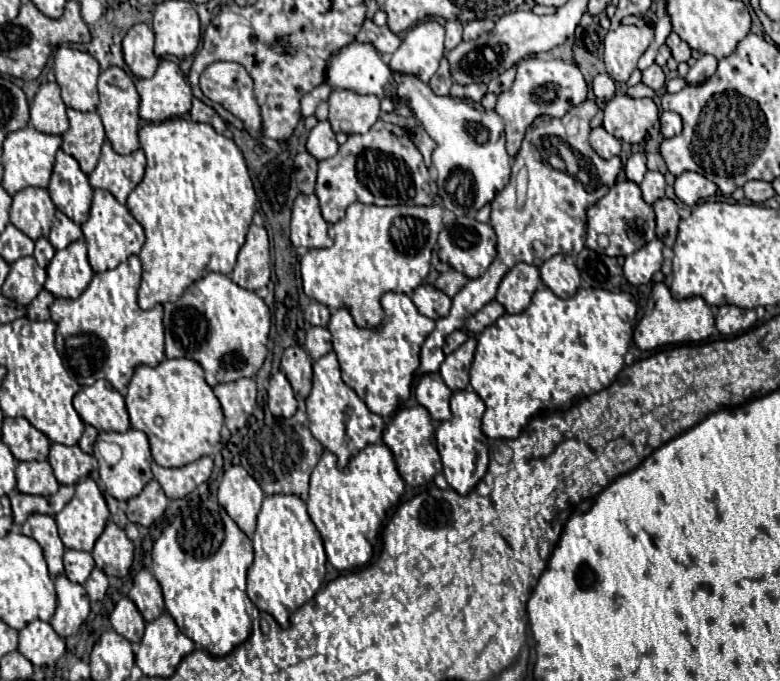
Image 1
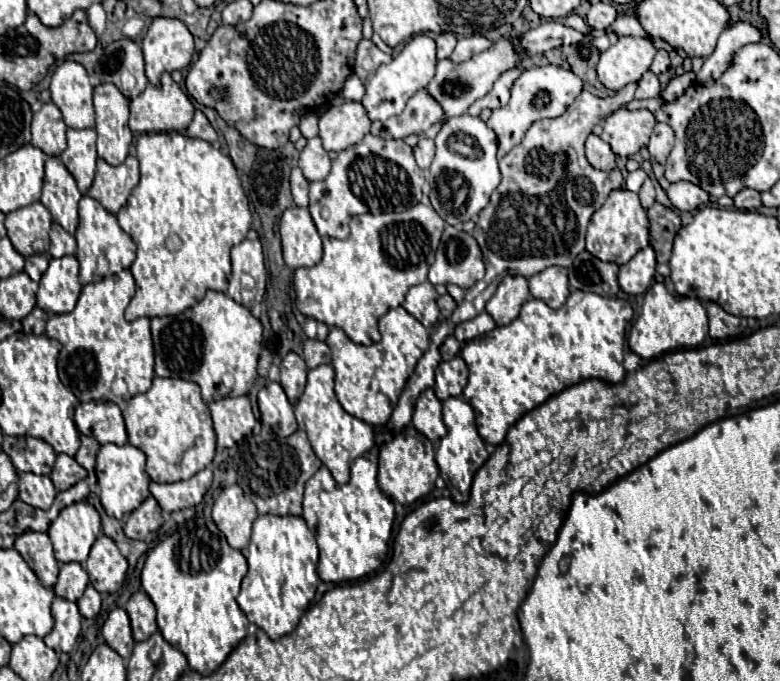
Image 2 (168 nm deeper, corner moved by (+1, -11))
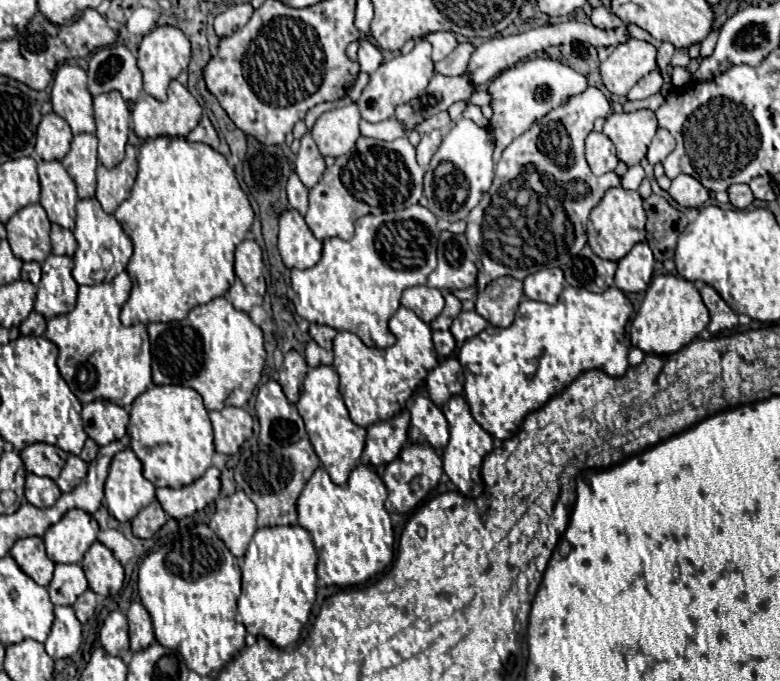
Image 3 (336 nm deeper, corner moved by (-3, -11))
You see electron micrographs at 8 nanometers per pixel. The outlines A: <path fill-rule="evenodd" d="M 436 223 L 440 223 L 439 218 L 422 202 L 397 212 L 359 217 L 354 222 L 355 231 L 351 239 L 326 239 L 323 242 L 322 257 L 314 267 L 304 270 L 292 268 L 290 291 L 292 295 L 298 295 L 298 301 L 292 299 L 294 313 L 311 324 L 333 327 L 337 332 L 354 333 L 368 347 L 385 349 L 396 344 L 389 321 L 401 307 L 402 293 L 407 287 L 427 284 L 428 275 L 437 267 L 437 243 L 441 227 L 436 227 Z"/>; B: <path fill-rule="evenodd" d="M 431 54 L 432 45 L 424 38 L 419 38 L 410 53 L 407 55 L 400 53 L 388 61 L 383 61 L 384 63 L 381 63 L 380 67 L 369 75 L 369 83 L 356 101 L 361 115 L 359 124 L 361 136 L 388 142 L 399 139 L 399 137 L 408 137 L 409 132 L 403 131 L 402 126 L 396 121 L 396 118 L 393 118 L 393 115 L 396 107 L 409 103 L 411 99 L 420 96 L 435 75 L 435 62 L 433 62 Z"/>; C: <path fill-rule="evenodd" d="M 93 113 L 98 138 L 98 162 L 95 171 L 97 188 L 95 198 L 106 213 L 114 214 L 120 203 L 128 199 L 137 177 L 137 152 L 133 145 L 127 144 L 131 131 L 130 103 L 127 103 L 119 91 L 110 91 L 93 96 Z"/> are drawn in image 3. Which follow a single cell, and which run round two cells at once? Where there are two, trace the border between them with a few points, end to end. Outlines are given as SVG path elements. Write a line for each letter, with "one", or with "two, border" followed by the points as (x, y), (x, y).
A: one
B: two, border (392, 118), (378, 122), (369, 122), (364, 118), (361, 119)
C: two, border (127, 144), (124, 147), (123, 157), (113, 167), (99, 164)

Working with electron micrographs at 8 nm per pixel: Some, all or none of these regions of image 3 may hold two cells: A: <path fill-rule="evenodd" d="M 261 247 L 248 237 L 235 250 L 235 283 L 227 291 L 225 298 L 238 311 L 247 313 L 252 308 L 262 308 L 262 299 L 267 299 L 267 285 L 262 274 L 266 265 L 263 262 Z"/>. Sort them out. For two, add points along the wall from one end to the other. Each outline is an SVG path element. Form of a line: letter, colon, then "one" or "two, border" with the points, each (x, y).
A: one

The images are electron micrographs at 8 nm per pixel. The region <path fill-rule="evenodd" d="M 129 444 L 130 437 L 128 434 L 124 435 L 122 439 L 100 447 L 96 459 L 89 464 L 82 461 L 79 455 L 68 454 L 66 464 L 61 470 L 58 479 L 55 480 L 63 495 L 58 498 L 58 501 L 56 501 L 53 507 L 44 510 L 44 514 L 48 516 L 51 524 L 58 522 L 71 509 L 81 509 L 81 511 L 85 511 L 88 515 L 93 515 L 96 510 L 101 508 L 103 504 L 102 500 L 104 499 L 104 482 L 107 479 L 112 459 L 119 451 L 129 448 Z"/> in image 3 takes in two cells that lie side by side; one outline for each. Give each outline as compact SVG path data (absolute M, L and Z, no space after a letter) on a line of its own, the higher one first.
M127 434L116 442L100 447L96 459L89 463L86 477L78 487L64 493L53 507L44 510L51 524L58 522L71 509L81 509L88 515L93 515L101 508L104 499L104 482L107 479L112 459L119 451L129 448L129 444L130 437Z
M68 454L66 464L57 480L55 480L62 494L76 489L86 477L89 464L80 459L79 455Z

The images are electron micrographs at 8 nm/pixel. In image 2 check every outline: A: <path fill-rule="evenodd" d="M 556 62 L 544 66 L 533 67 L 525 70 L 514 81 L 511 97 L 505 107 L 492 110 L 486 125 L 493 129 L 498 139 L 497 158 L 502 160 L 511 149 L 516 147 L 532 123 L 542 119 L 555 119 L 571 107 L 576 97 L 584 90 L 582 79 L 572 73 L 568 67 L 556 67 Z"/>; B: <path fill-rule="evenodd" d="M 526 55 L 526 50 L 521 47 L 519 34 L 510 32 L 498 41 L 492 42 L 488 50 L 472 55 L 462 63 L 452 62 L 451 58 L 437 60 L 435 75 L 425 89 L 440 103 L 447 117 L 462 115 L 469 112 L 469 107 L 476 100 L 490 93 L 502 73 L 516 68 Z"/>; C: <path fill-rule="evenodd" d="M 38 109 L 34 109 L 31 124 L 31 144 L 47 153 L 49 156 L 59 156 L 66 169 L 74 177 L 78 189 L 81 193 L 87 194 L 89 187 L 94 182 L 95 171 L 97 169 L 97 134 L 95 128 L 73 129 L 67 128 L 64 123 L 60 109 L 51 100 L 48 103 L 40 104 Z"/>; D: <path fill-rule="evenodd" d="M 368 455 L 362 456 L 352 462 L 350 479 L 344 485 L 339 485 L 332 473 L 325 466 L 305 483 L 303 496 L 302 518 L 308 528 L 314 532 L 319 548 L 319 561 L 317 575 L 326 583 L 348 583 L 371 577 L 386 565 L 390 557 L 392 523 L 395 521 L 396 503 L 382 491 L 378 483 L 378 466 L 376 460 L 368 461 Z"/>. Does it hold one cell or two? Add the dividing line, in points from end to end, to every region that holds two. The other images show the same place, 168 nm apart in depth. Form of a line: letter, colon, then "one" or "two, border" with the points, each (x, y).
A: one
B: one
C: two, border (67, 128), (66, 145), (59, 156)
D: one

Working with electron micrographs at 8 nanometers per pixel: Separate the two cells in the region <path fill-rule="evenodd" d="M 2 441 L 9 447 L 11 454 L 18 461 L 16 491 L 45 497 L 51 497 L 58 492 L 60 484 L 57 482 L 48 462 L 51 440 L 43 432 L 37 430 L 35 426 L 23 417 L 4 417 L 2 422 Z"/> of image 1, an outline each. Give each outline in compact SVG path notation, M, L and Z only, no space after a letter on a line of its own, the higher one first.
M4 417L2 441L17 461L48 461L51 440L23 417Z
M18 461L16 480L16 491L23 494L51 497L60 487L48 461Z

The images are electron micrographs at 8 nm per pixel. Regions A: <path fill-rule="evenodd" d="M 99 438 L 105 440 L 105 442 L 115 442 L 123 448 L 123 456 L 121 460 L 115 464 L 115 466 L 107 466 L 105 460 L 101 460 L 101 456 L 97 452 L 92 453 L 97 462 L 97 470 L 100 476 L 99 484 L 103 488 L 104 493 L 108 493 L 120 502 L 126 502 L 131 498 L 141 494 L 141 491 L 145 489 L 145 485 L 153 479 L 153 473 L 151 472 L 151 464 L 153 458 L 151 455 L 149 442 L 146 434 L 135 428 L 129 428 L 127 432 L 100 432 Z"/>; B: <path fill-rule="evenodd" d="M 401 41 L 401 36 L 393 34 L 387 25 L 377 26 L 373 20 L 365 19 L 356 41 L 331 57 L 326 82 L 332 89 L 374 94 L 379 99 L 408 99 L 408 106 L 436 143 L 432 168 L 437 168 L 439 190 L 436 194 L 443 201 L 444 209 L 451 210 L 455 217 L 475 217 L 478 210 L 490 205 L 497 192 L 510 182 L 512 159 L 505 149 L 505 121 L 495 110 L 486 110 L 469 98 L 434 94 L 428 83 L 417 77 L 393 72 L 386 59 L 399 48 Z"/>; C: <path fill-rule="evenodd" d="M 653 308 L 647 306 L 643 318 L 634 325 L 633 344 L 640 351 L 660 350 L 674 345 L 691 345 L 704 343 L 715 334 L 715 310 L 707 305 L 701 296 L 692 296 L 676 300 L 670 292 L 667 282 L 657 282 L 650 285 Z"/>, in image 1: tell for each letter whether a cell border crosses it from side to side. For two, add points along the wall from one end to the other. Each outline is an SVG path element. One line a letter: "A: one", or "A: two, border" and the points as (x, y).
A: one
B: two, border (355, 41), (369, 43), (385, 59)
C: one

